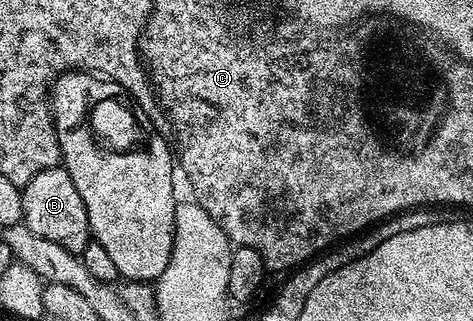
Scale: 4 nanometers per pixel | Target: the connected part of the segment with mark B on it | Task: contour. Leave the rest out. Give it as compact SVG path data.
M63 166L47 168L34 174L34 178L30 178L30 182L23 185L21 202L22 222L34 234L56 242L63 250L75 254L84 253L90 243L92 227L88 221L86 206L74 187L74 182L70 182L70 174Z

